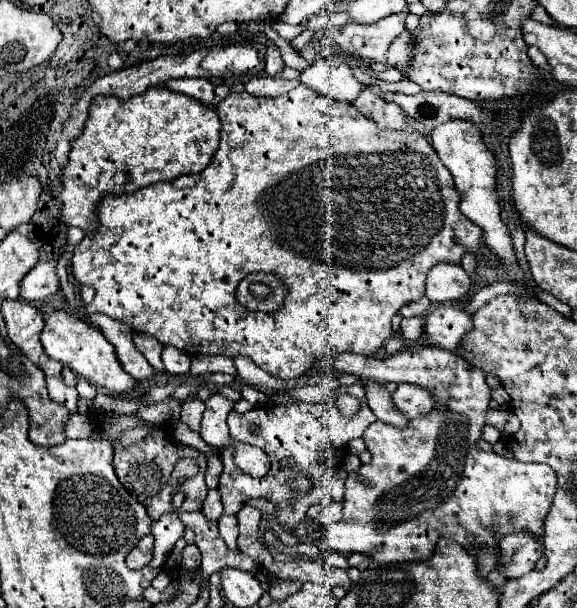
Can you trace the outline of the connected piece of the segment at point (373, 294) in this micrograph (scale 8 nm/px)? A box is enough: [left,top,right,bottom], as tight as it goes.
[72,85,482,379]

